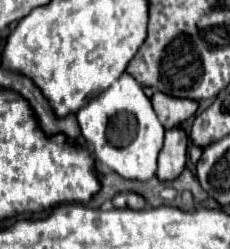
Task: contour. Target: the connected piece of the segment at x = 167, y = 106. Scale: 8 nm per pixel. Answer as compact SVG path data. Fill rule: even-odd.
M154 93L152 107L164 125L164 129L174 129L182 125L188 117L192 117L198 111L198 103L192 99L176 99L168 97L164 93Z

